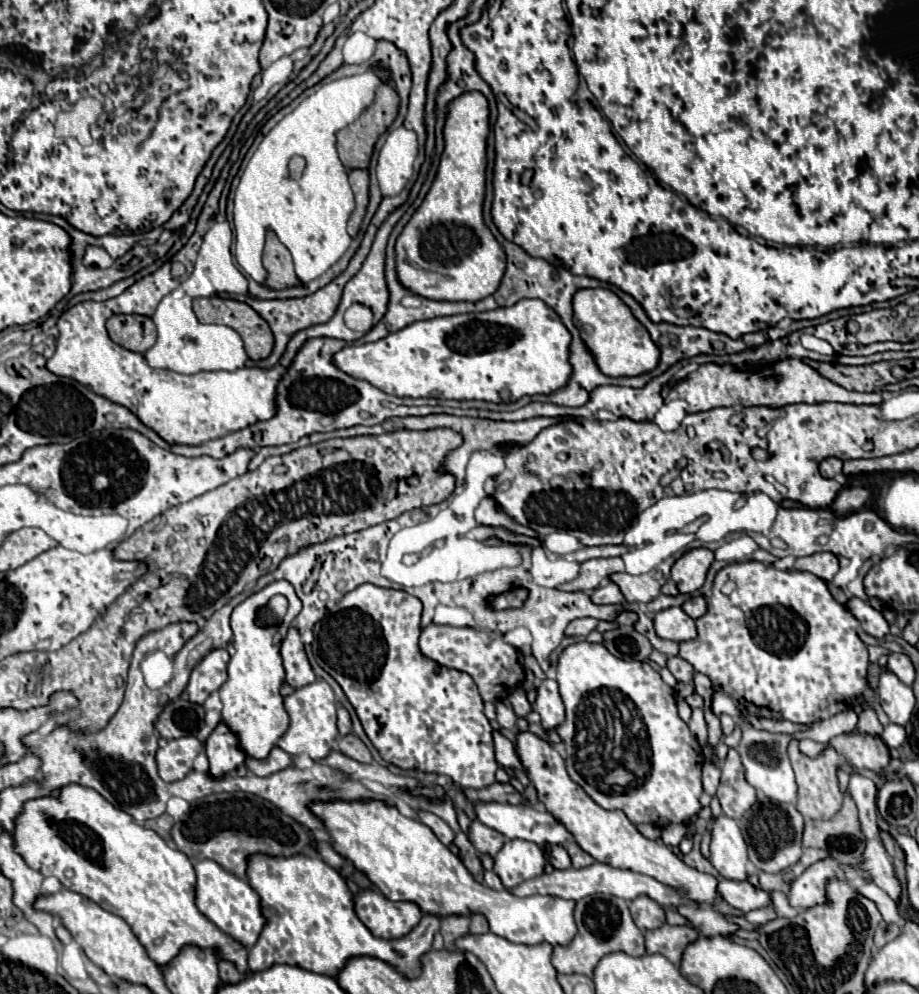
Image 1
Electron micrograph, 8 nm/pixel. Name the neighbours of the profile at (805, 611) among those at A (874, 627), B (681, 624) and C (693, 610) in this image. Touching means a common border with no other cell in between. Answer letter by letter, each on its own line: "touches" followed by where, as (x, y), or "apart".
A: touches (853, 615)
B: touches (691, 638)
C: touches (702, 613)

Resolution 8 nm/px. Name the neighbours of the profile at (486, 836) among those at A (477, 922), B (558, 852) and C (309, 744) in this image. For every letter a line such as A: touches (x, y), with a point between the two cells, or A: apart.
A: apart
B: apart
C: apart

